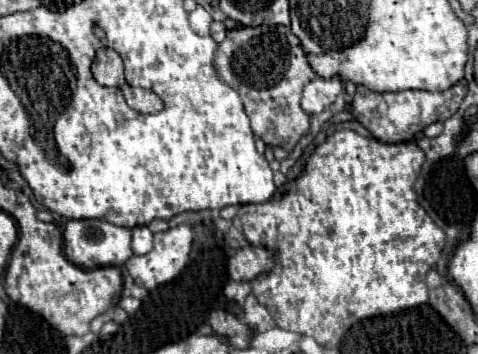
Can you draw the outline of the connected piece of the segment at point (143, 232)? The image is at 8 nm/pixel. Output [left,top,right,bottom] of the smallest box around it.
[131,225,153,255]

